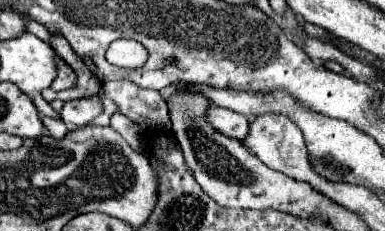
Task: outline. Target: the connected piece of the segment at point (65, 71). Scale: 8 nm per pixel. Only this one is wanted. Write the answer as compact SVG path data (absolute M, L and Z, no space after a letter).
M55 52L55 56L57 56L57 76L55 76L51 88L55 92L59 92L59 90L67 90L67 88L71 88L75 84L75 74L69 68L69 64L57 52Z

